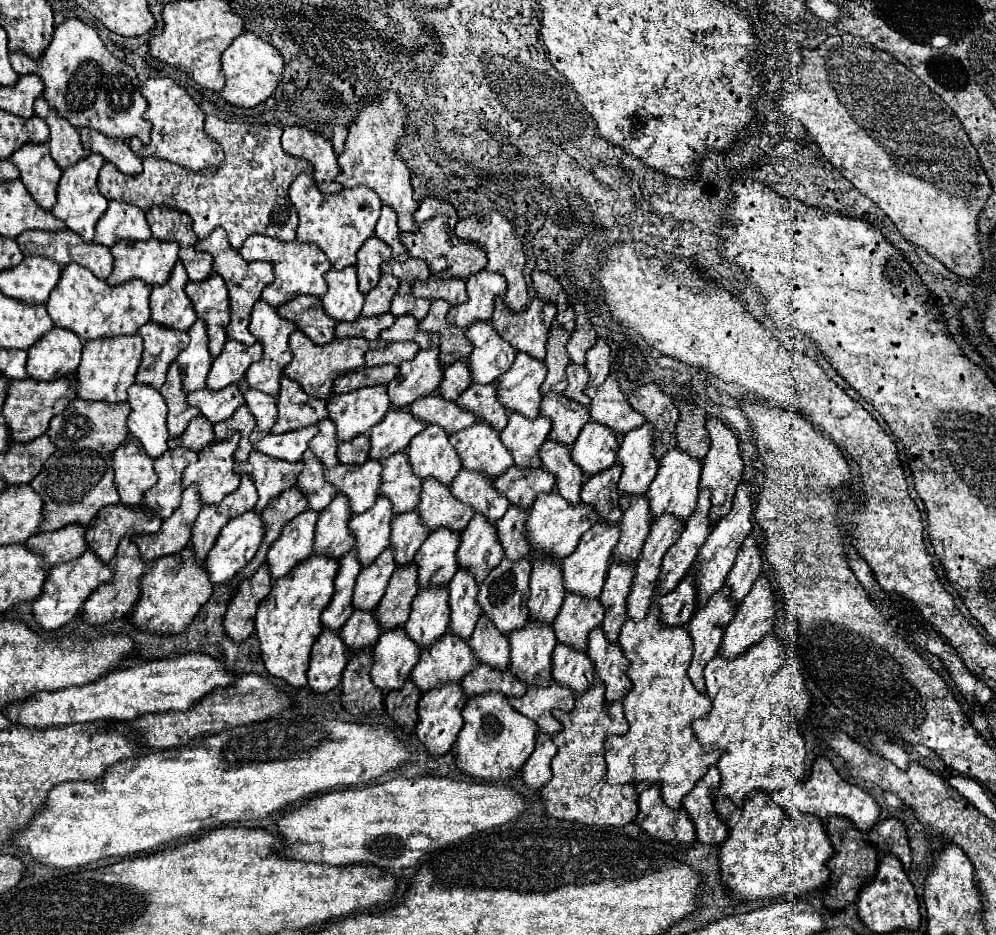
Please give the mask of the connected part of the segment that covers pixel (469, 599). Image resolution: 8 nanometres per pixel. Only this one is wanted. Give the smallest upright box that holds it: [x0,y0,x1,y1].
[448,568,482,638]

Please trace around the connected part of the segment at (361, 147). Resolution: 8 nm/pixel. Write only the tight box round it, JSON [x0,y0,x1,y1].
[336,98,418,232]

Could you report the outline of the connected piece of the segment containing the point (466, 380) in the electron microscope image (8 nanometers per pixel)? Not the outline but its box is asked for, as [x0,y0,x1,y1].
[440,360,472,400]

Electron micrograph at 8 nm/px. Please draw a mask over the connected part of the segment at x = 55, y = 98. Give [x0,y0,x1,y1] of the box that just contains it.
[10,18,150,144]

